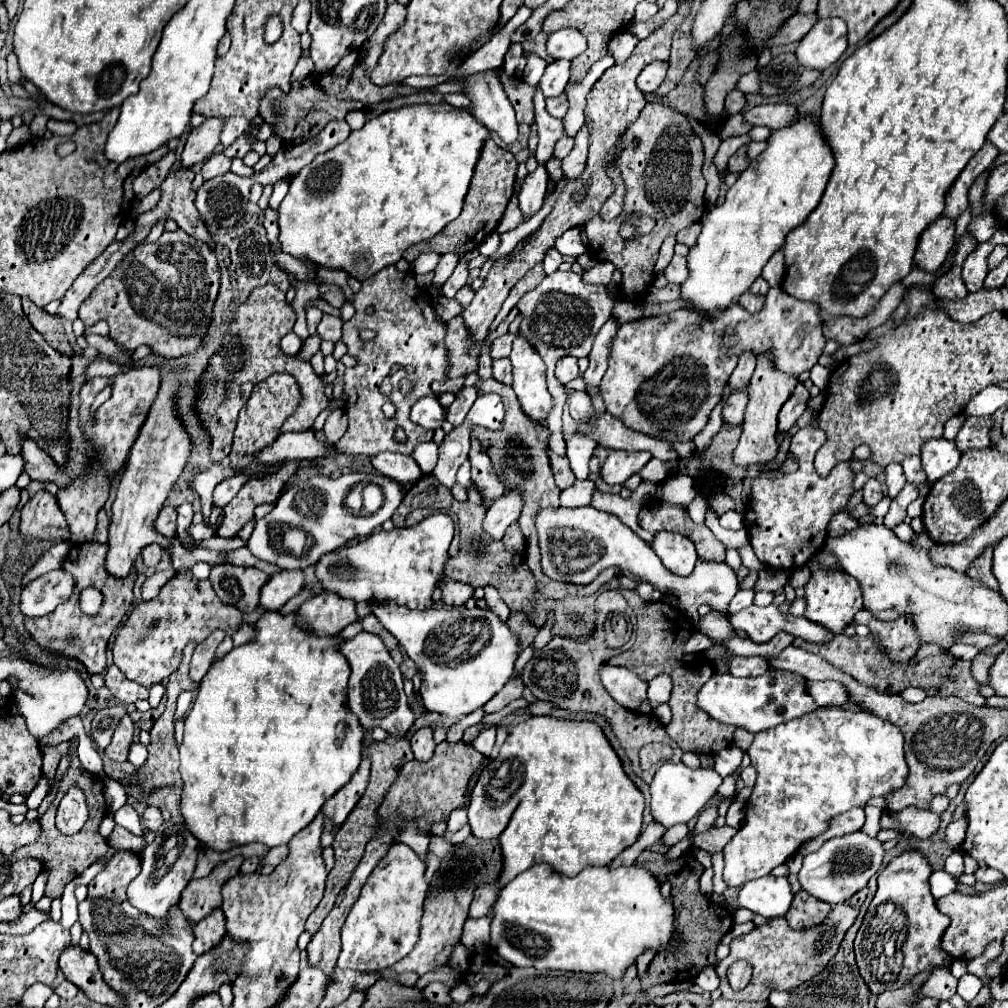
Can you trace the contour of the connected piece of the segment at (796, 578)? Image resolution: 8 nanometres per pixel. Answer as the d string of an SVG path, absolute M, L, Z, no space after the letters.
M803 566L803 568L797 568L793 574L791 574L791 578L789 578L789 584L797 590L799 586L805 586L807 582L809 582L809 578L811 578L811 572L809 572L809 566Z

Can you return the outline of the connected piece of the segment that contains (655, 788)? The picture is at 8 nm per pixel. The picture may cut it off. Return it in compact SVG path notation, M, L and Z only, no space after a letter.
M683 762L661 764L655 772L653 782L649 784L653 820L663 824L665 828L675 826L679 822L689 822L691 818L695 818L699 814L699 810L705 806L705 802L717 794L717 788L719 788L721 782L723 782L723 778L713 768L691 770Z

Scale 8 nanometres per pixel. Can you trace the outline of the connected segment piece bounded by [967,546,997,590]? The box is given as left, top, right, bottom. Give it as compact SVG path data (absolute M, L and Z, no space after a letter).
M987 546L987 548L983 550L983 554L969 566L967 576L981 580L981 582L987 584L991 590L995 590L997 584L995 584L995 576L991 576L991 556L993 556L993 548Z

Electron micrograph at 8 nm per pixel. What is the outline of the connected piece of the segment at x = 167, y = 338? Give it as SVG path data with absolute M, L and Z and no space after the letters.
M181 228L175 232L163 232L157 242L139 242L119 264L117 268L99 282L91 296L81 304L79 318L87 328L105 320L111 328L111 340L121 346L125 352L135 352L139 346L149 346L153 354L163 358L179 358L199 348L203 332L211 322L211 308L219 290L219 270L217 258L207 244L187 236Z

